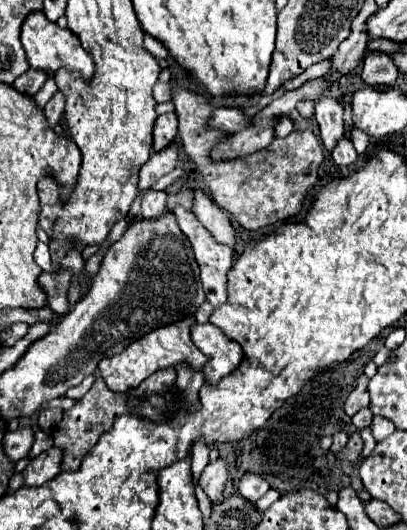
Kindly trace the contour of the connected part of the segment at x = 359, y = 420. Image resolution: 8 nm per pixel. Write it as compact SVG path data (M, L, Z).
M366 408L366 410L360 410L360 412L352 418L352 424L354 424L358 430L368 428L368 426L372 424L372 414L370 414L370 410L368 410L368 408Z

